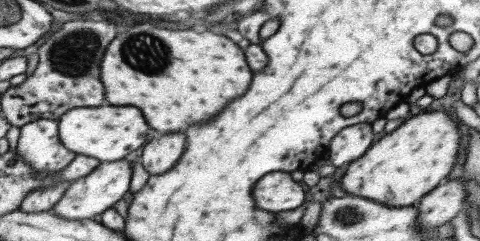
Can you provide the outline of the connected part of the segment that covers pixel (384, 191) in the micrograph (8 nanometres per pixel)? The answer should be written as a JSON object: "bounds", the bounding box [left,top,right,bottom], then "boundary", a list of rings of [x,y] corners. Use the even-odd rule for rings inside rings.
{"bounds":[338,110,460,207],"boundary":[[[423,110],[404,120],[394,131],[385,134],[371,144],[356,161],[350,162],[338,185],[344,193],[352,197],[370,199],[386,207],[410,207],[418,204],[422,197],[446,180],[456,163],[460,133],[452,120],[452,115],[439,110]]]}

